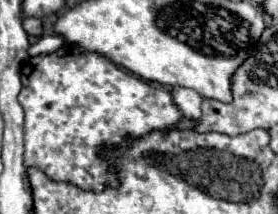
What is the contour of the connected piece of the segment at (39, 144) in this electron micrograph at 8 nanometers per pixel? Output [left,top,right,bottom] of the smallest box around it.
[19,44,183,192]

